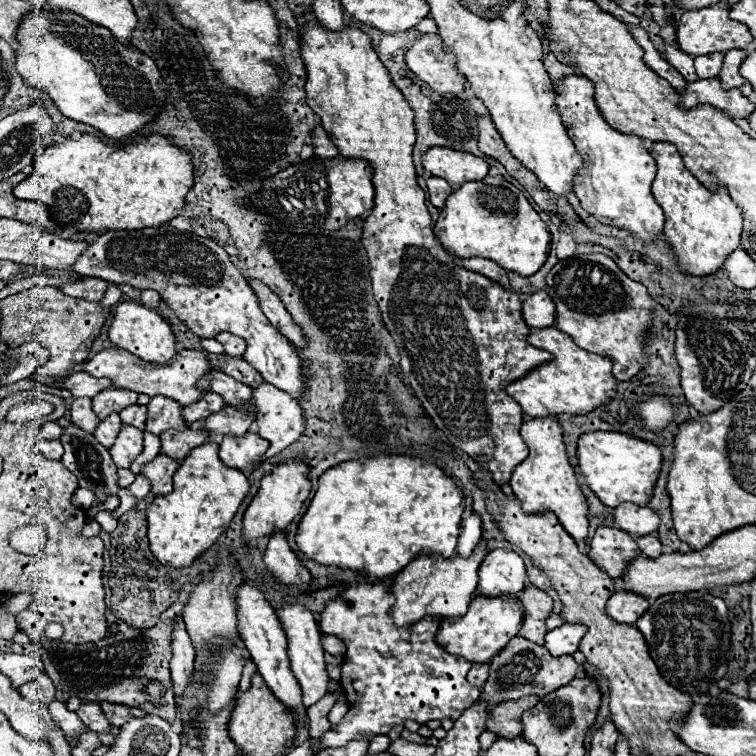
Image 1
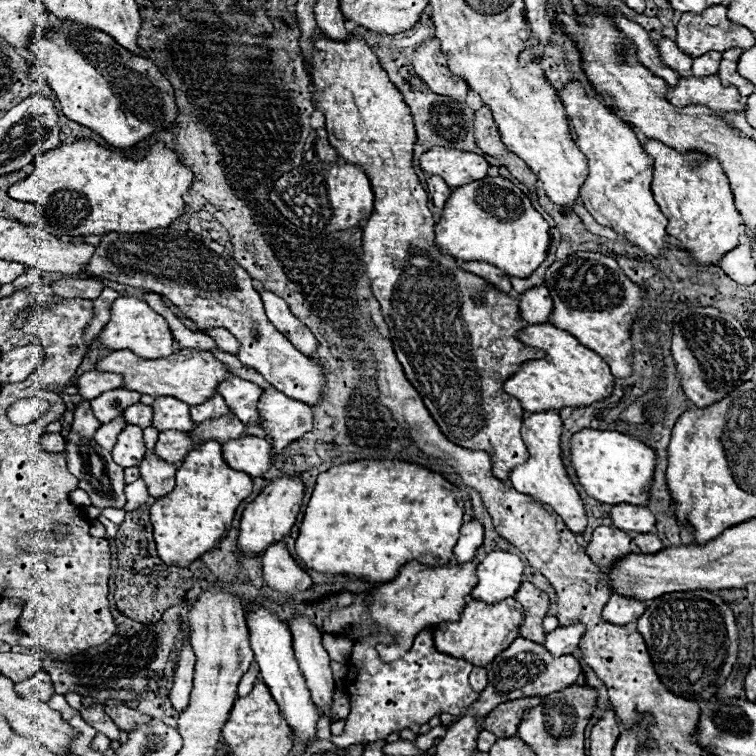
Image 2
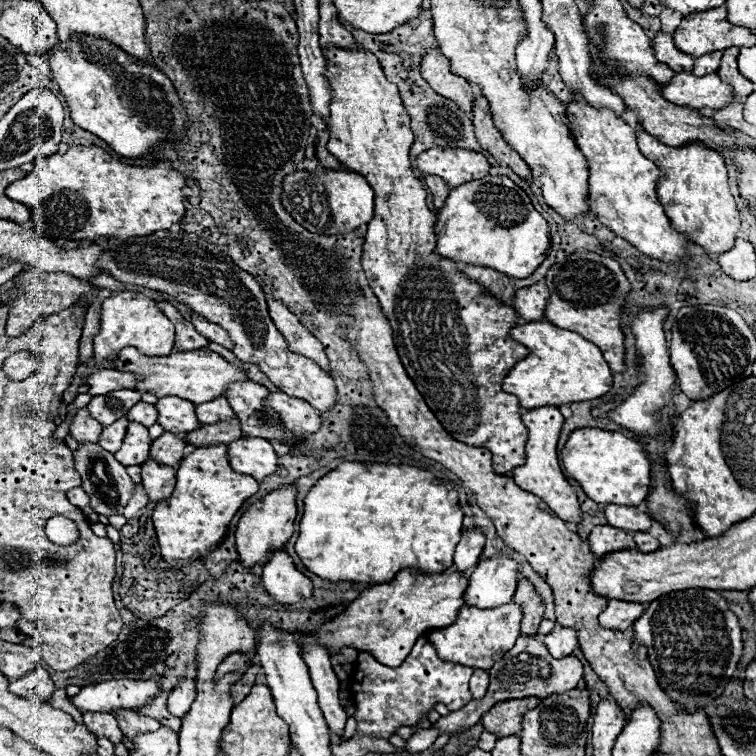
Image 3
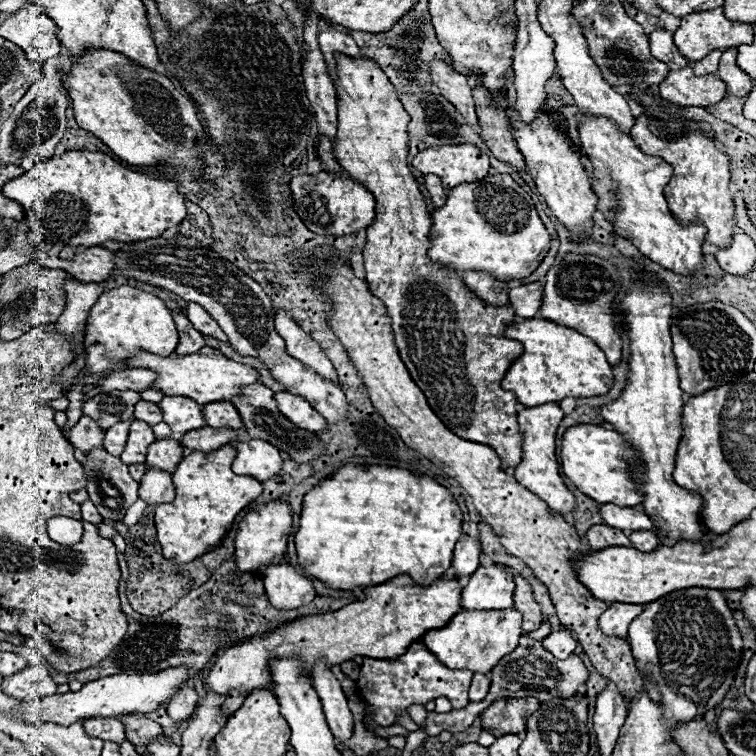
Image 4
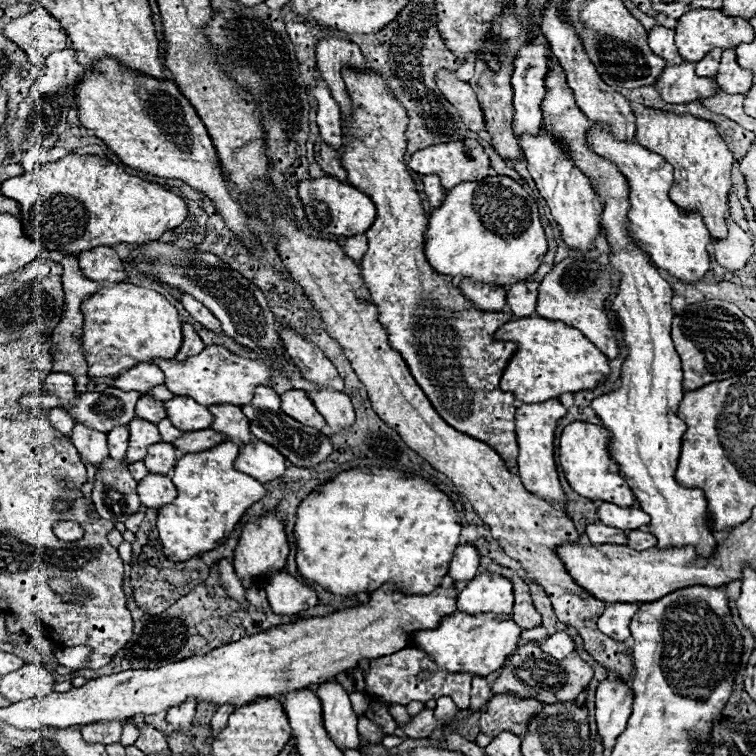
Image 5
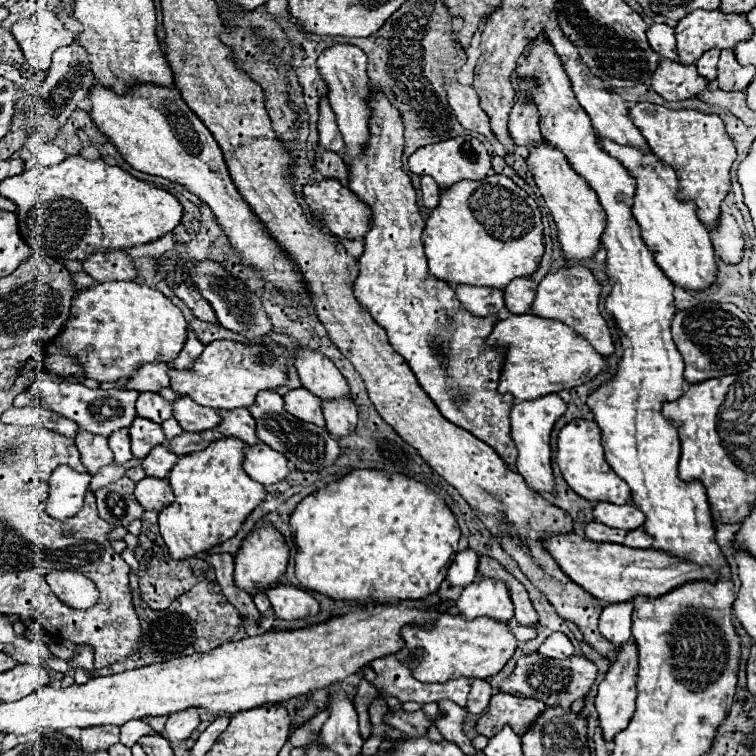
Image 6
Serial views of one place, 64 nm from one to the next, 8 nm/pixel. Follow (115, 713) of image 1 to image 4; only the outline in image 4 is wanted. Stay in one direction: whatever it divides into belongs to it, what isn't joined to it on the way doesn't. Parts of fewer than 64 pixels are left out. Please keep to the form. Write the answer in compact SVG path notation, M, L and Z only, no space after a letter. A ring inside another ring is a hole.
M128 714L128 716L120 716L120 720L124 722L128 740L138 748L148 748L148 740L158 738L162 734L162 726L160 724L156 724L152 720L146 720L142 716Z

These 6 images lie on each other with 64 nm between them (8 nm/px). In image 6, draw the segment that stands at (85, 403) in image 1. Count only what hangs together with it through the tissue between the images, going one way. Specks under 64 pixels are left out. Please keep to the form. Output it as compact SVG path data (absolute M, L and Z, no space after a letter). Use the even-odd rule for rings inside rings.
M78 430L76 446L80 450L82 464L86 466L86 470L92 476L98 474L100 468L104 468L108 464L114 464L112 452L108 448L108 440L104 436L96 436L96 434L90 434L86 430Z

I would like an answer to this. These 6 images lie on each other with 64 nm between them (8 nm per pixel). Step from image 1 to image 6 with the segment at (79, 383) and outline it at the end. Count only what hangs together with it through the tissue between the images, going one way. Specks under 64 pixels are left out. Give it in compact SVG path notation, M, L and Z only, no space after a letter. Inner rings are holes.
M164 362L148 364L148 366L142 366L136 376L128 378L124 386L128 390L138 390L138 392L160 392L162 388L170 386L168 372L170 372L170 366Z

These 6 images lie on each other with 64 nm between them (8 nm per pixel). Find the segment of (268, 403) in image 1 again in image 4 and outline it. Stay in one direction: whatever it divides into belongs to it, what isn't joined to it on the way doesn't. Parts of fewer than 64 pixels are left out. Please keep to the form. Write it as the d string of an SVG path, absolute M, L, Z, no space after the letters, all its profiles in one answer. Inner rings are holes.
M278 392L274 398L278 402L278 410L298 428L306 428L312 432L322 432L326 428L326 420L304 398L288 392Z

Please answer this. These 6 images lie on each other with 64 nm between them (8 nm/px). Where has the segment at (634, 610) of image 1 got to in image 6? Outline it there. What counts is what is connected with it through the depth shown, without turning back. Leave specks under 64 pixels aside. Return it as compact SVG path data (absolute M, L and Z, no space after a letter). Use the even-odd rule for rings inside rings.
M618 602L606 606L600 616L598 626L602 636L608 638L608 642L612 642L618 648L632 636L632 612L634 612L632 602Z

